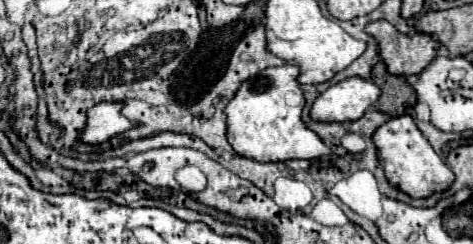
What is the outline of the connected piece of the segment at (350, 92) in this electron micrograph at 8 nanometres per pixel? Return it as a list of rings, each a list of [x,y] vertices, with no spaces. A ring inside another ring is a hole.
[[[359,77],[345,79],[323,91],[313,107],[311,117],[321,123],[347,123],[357,121],[379,99],[379,87],[373,81]]]

